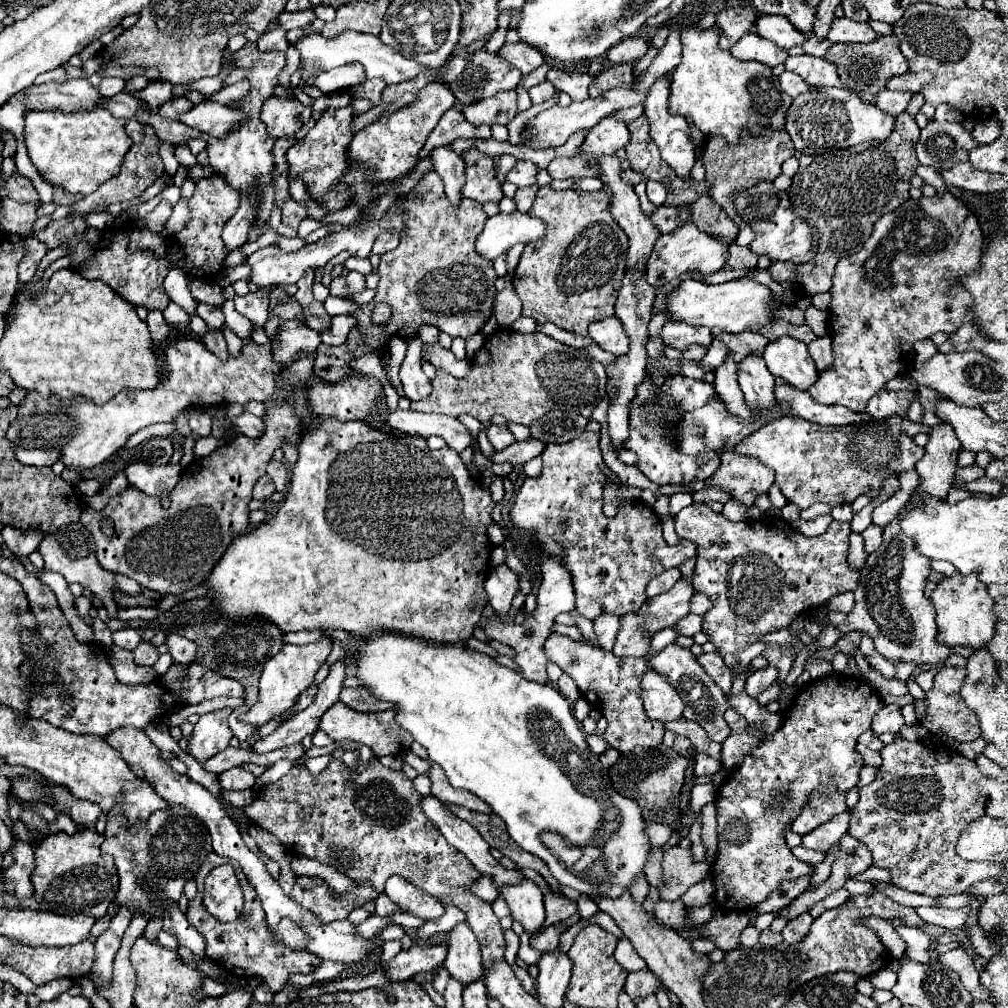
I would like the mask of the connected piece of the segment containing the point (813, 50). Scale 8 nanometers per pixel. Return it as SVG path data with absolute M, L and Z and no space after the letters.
M813 33L813 37L809 37L809 41L805 41L805 45L803 45L803 49L805 49L809 55L815 55L815 57L825 57L825 53L829 51L829 47L831 47L831 41L819 39L815 33Z

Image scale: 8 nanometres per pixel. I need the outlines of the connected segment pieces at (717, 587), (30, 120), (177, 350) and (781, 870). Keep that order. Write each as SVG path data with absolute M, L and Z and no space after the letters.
M693 503L675 515L675 531L681 539L697 543L697 567L693 575L693 585L699 593L705 593L713 601L713 609L703 615L703 631L709 633L709 641L717 645L725 663L739 669L735 663L735 653L745 649L749 643L759 641L761 635L789 627L791 621L807 611L825 605L833 595L843 591L855 591L859 571L851 569L847 563L849 549L849 523L831 521L825 533L817 537L805 537L795 533L783 519L747 519L739 523L727 521L721 513L711 511L703 503Z
M93 109L93 111L29 111L25 113L25 143L29 149L29 157L33 165L39 169L41 175L47 177L51 185L63 187L67 193L81 193L89 195L97 191L97 187L113 177L119 175L123 159L131 149L133 141L125 133L127 119L115 119L107 109Z
M195 339L169 343L165 353L167 353L167 357L165 357L167 379L161 385L157 385L151 391L121 391L111 401L107 401L103 407L97 407L97 405L93 405L93 401L83 399L83 397L63 401L57 397L45 399L39 393L29 391L25 401L19 405L17 419L9 425L9 431L7 431L7 439L11 441L11 447L15 449L15 457L25 465L35 465L35 467L53 465L53 463L61 461L69 469L77 469L77 467L91 469L91 467L103 463L107 457L111 457L117 449L121 449L133 433L137 433L143 427L149 427L153 423L173 421L179 411L183 411L191 405L211 407L211 405L223 405L223 403L245 405L251 399L263 401L263 403L269 401L275 393L275 377L283 369L283 365L277 365L271 359L271 343L265 343L265 345L257 345L253 341L243 343L241 355L229 357L229 361L217 361L217 357L213 357L213 353L209 353L209 349L205 349L205 345Z
M833 673L833 675L827 675L827 677L823 677L823 679L811 681L811 683L809 683L807 687L803 687L803 689L797 693L797 697L791 701L791 707L789 707L787 717L785 717L785 721L781 723L781 727L779 727L769 739L765 739L763 743L759 743L749 755L745 755L745 759L743 759L743 763L741 763L739 767L735 767L735 769L729 771L727 779L719 785L717 797L715 797L717 823L719 823L719 825L717 825L717 833L719 833L719 853L717 853L717 861L713 863L713 873L711 873L711 875L713 875L713 883L715 883L715 887L717 887L717 891L715 891L715 905L717 905L717 907L721 907L721 909L753 909L757 903L765 901L765 897L767 897L773 889L777 889L777 885L779 885L781 881L785 881L785 879L797 879L797 877L801 877L801 875L805 875L805 873L813 875L813 867L809 867L809 865L805 865L805 863L801 863L801 861L797 861L797 859L793 857L791 849L789 849L787 843L785 843L785 829L791 827L791 823L799 817L799 813L803 811L803 807L809 803L811 793L813 793L819 785L833 783L833 785L837 787L839 793L847 793L849 789L853 789L853 787L859 783L859 771L861 771L861 767L863 767L865 763L863 763L863 759L859 757L859 753L855 751L855 743L857 743L857 739L859 739L861 733L865 733L865 731L871 729L873 717L875 717L881 709L883 709L883 699L881 699L879 693L873 691L865 681L859 681L859 679L855 679L855 677L835 675L835 673Z

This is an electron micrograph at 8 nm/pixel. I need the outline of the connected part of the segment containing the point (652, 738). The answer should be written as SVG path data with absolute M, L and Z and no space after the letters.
M555 633L545 641L543 649L549 661L557 663L563 669L563 673L573 677L581 691L581 697L589 701L591 709L607 717L609 727L603 733L603 741L609 743L609 747L617 749L619 753L629 753L637 745L651 749L661 745L665 725L647 717L641 701L641 689L637 687L647 669L645 657L617 657L611 651L595 647L587 641L573 641L565 635Z

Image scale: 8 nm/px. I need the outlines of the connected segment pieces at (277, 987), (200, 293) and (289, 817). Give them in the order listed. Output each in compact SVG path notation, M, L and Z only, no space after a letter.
M209 853L207 859L203 861L203 865L199 867L197 875L195 875L195 883L197 883L197 897L193 901L189 901L187 907L187 917L191 921L193 927L197 927L197 931L203 933L203 937L207 939L207 949L209 949L209 959L215 961L217 965L221 965L223 969L239 975L239 977L263 977L263 981L269 985L269 989L273 991L281 991L283 985L287 983L289 975L293 973L311 973L313 971L313 959L319 959L313 953L307 951L291 951L285 945L277 943L271 939L271 931L265 923L265 913L261 907L261 901L257 899L257 891L249 885L247 877L243 875L243 871L237 869L237 877L241 881L243 887L243 895L245 895L245 907L243 907L243 917L239 917L237 921L231 923L221 923L215 917L211 917L211 913L205 909L203 905L203 879L207 877L207 873L219 865L227 863L225 857L217 855L217 853Z
M191 278L188 287L196 302L222 305L226 300L221 288L213 282Z
M377 757L370 761L365 763L358 759L358 770L351 771L341 759L331 759L329 767L319 775L309 773L305 767L291 767L291 771L277 783L263 787L255 801L243 807L243 811L247 813L247 817L253 817L253 823L257 827L273 833L275 837L285 837L285 847L291 853L333 865L333 857L329 857L329 853L335 847L353 849L355 855L353 869L349 869L349 877L365 877L381 893L385 889L385 881L397 873L407 881L415 883L417 887L425 889L429 895L443 899L443 905L459 907L467 915L467 923L471 923L471 929L477 935L483 953L483 965L489 967L493 961L503 959L505 941L499 917L493 913L491 903L471 893L471 887L481 879L481 873L461 851L453 849L453 845L449 845L445 837L441 837L439 829L429 819L425 819L425 813L421 809L421 795L415 791L413 781L407 779L403 771L384 767Z

